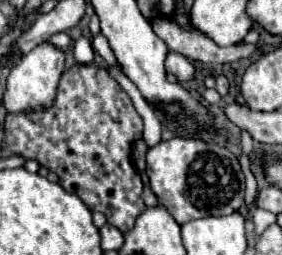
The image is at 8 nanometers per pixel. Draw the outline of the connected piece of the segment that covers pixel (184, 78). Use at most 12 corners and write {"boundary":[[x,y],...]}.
{"boundary":[[179,53],[167,55],[165,69],[179,83],[195,77],[195,65]]}

